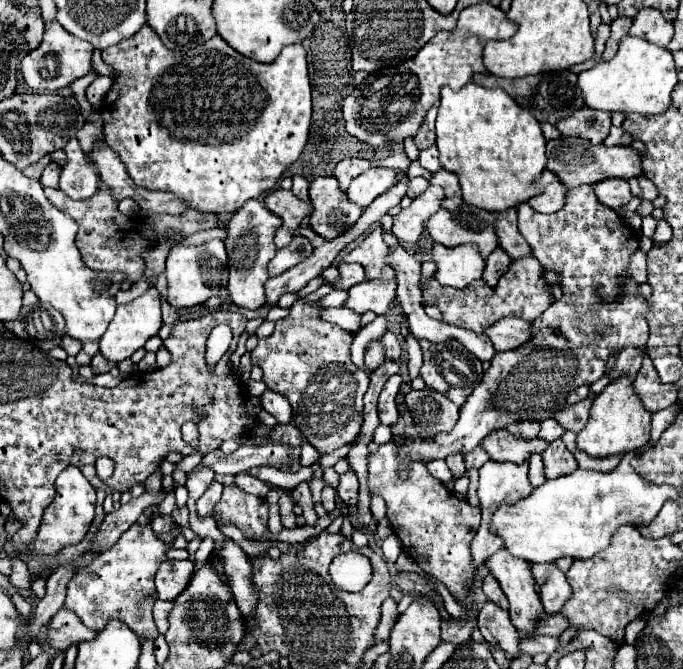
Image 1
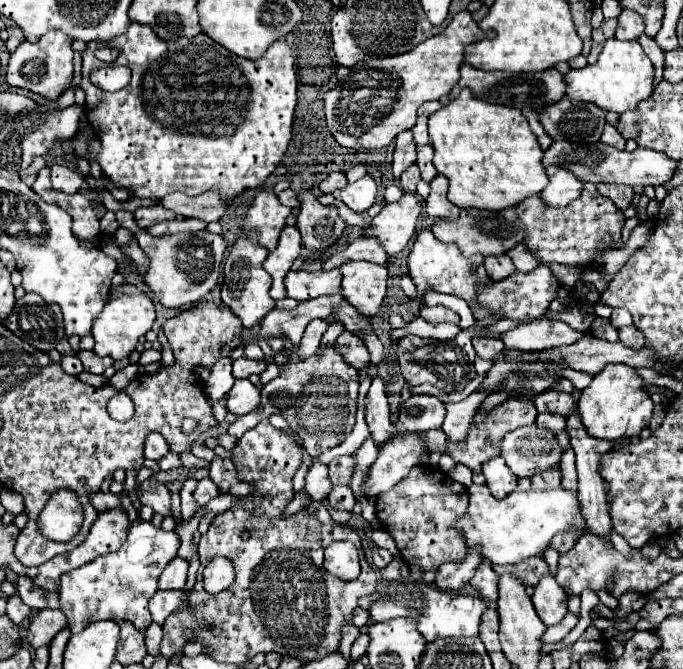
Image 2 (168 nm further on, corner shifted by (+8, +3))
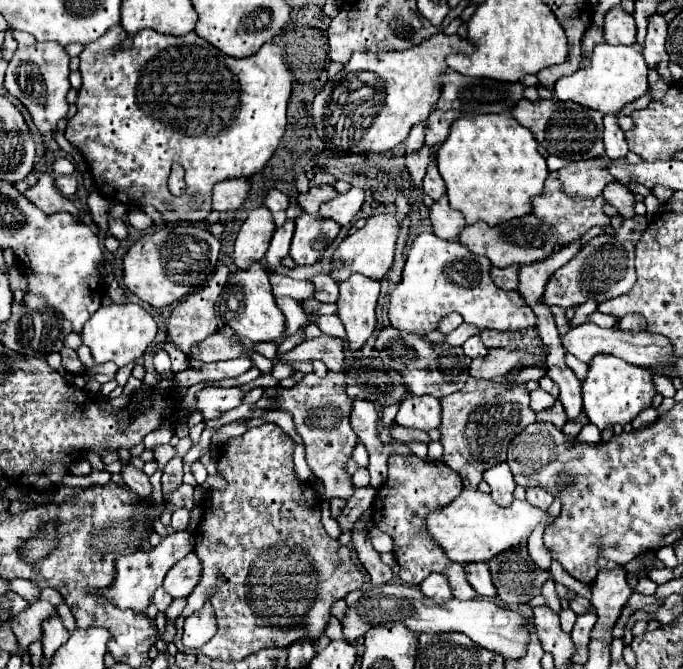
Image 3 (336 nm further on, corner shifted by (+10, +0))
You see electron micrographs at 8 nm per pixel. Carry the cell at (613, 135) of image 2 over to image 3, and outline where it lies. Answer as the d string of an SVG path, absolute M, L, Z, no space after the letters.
M604 116L604 150L610 160L622 160L628 154L624 132L620 130L616 116Z

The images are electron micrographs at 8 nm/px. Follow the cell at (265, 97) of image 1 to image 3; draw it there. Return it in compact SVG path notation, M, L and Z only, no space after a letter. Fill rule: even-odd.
M116 26L116 28L110 28L106 32L104 38L84 46L84 52L80 54L80 74L82 74L82 88L78 92L78 100L76 100L76 106L78 106L78 112L74 118L68 120L68 126L66 126L66 140L76 144L78 150L84 154L88 166L90 166L90 174L92 174L92 180L96 184L96 190L110 202L120 202L124 206L154 206L158 212L162 212L164 220L166 222L176 222L176 220L190 220L190 222L196 222L196 220L204 220L210 212L210 194L212 194L212 186L216 182L222 182L222 180L232 180L232 178L252 178L254 174L262 172L264 166L268 164L268 160L274 156L280 140L282 140L282 134L284 134L284 128L286 128L286 104L288 104L288 98L290 98L290 90L292 90L292 72L288 70L286 62L284 62L284 50L276 44L264 44L254 56L248 56L248 58L232 58L232 56L226 56L226 54L218 54L218 50L208 44L206 40L202 40L198 34L190 32L186 36L166 36L166 34L158 34L154 30L140 30L132 36L132 48L130 50L124 50L124 52L112 52L118 42L122 42L126 38L126 30L122 26ZM172 164L180 164L184 170L186 170L186 192L182 196L172 196L170 190L168 190L168 176L170 176L170 166ZM200 196L204 202L202 206L196 210L192 208L192 202L194 198Z

